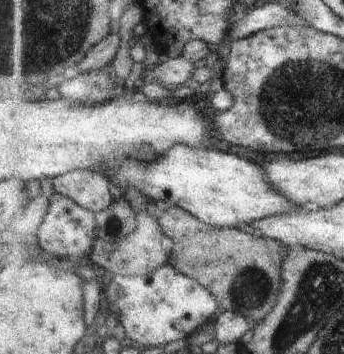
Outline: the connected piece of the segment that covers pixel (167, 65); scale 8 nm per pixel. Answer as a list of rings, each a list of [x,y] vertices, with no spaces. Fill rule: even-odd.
[[[182,56],[163,57],[156,66],[150,68],[150,79],[168,87],[187,86],[198,66]]]

